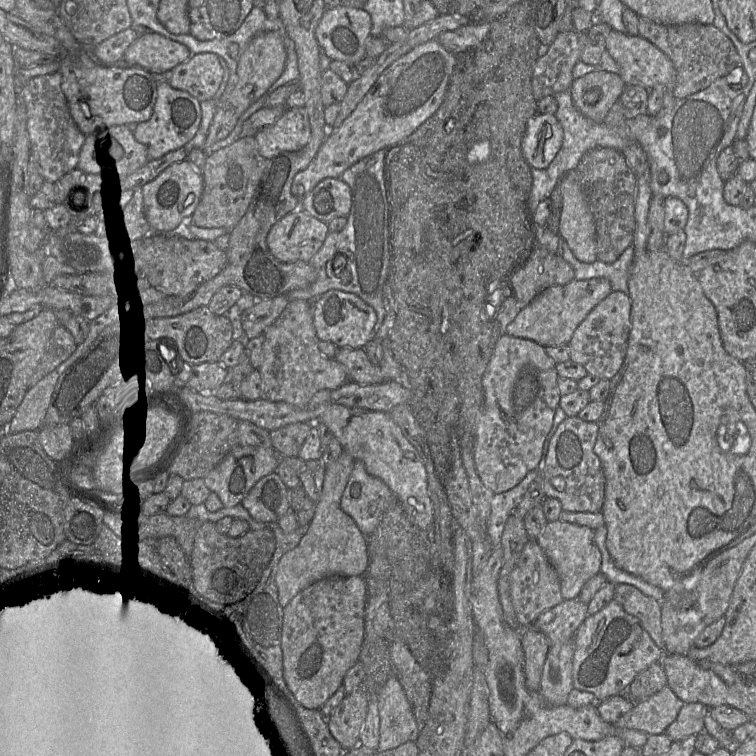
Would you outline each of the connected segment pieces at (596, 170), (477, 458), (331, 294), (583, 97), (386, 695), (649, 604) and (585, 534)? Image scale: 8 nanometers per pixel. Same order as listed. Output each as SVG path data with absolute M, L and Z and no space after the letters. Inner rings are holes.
M595 148L587 151L576 171L595 221L597 258L607 264L613 263L633 243L637 176L627 166L622 152L612 148Z
M504 334L483 376L484 406L475 431L474 465L494 495L518 485L541 464L545 439L552 429L561 395L557 363L537 342Z
M332 289L312 304L313 323L320 341L330 341L338 348L364 348L375 338L375 310L357 295Z
M595 71L573 81L570 88L576 109L595 123L603 123L626 84L618 74Z
M393 675L377 694L380 732L377 751L391 750L408 741L415 741L420 732L411 705Z
M618 584L615 586L614 599L628 614L641 621L655 644L662 648L661 603L643 594L632 585Z
M556 520L548 522L537 538L539 546L559 576L564 600L579 597L584 584L601 572L602 557L595 543L594 531L586 526Z

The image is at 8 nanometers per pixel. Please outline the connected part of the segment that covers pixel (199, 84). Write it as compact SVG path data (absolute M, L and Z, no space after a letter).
M215 53L193 54L169 73L169 84L195 97L199 102L213 98L219 90L224 69L222 57Z

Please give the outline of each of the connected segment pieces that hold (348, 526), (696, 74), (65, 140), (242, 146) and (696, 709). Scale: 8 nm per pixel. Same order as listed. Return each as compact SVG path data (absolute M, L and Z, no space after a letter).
M343 451L335 461L326 465L322 493L315 503L315 513L308 530L299 544L285 553L278 564L276 584L282 607L286 607L300 591L319 580L365 574L369 563L368 539L340 507L354 464L355 459Z
M639 17L638 35L659 48L671 60L676 72L672 94L683 99L707 88L716 79L726 77L742 60L732 41L713 24L670 25Z
M55 72L33 77L20 89L20 98L25 104L27 113L29 160L39 164L39 172L45 181L53 183L77 168L80 152L87 139L70 114L61 82L61 74Z
M240 137L230 146L208 153L202 175L204 190L190 223L202 228L235 227L246 213L257 190L266 159L258 151L255 137Z
M685 703L665 733L673 742L697 736L704 732L704 718L709 711L710 708L702 703Z

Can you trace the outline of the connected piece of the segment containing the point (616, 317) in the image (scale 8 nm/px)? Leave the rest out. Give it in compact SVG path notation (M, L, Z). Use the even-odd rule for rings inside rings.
M612 291L580 323L570 340L570 360L585 367L589 374L611 380L626 357L632 328L631 299L627 293Z

